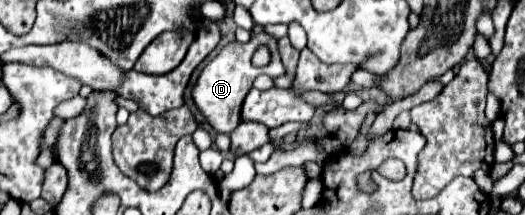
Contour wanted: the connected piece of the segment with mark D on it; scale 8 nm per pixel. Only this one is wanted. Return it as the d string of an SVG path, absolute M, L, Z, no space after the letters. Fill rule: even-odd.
M260 33L260 35L254 35L248 43L238 43L238 41L232 41L228 45L222 47L222 51L202 69L194 89L192 89L192 99L196 103L196 107L200 109L200 113L204 115L204 119L210 123L210 127L218 133L230 133L242 119L240 119L240 109L242 109L242 101L246 97L246 93L252 89L252 83L258 75L270 75L270 77L280 77L284 75L284 65L280 61L280 53L278 53L278 45L276 45L276 39L266 35L266 33ZM258 47L268 47L270 49L270 63L264 65L264 67L256 67L252 65L252 55Z

